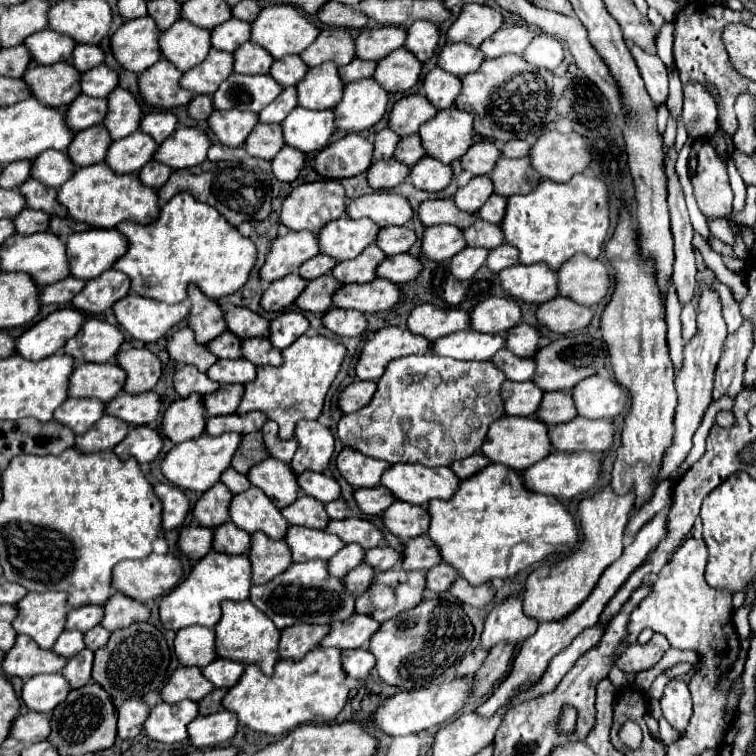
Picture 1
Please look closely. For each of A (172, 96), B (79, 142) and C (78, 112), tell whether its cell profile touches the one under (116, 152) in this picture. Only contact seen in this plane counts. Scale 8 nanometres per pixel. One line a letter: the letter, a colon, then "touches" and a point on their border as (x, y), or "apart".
A: apart
B: touches (107, 150)
C: apart

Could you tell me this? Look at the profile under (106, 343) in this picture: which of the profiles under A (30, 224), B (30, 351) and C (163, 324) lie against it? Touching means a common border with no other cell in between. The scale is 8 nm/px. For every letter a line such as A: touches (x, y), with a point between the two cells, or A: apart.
A: apart
B: touches (75, 334)
C: touches (121, 330)

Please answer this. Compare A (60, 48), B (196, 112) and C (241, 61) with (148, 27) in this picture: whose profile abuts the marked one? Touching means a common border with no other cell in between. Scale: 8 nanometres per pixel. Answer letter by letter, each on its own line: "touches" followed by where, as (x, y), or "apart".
A: apart
B: apart
C: apart

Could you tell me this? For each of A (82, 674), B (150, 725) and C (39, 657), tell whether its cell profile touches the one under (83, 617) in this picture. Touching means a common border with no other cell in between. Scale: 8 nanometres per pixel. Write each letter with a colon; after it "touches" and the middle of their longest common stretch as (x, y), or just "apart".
A: apart
B: apart
C: apart

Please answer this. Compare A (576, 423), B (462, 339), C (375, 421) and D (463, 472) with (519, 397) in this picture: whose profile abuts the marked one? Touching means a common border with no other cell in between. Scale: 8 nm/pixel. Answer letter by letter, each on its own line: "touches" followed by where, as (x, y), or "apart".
A: apart
B: apart
C: touches (501, 398)
D: apart

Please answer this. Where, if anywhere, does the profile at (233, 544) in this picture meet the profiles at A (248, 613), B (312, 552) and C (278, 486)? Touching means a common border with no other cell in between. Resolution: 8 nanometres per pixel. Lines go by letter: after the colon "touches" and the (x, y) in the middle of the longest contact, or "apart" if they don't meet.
A: apart
B: apart
C: apart

